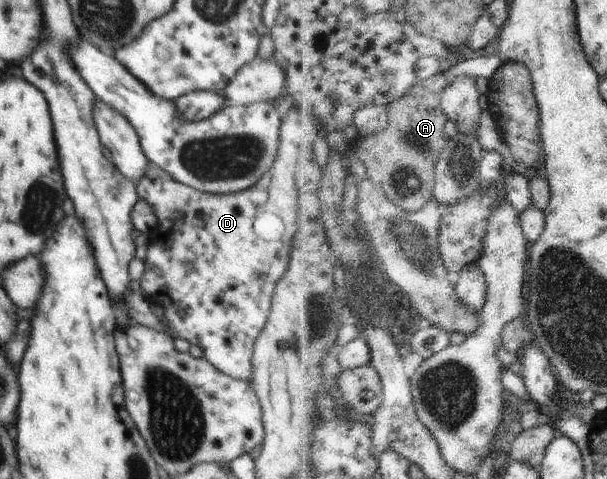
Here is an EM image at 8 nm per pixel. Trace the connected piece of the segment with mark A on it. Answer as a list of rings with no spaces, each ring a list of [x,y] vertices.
[[[441,73],[420,81],[405,98],[388,107],[389,124],[384,131],[356,141],[355,157],[367,163],[370,177],[383,186],[388,197],[409,212],[421,210],[435,198],[437,165],[449,145],[446,123],[451,119],[443,102],[452,84]]]

